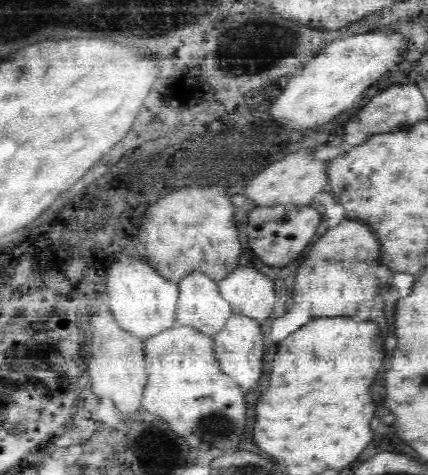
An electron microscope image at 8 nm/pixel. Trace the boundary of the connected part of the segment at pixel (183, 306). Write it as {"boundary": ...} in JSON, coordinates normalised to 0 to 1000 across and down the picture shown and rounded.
{"boundary":[[[446,571],[416,589],[411,669],[495,707],[542,659],[540,640],[516,623],[505,587],[477,571]]]}

